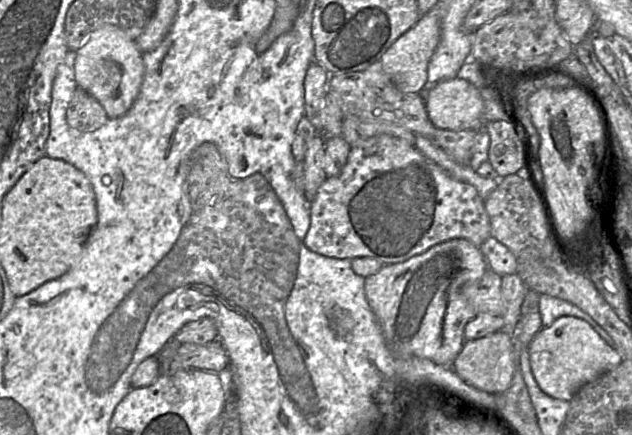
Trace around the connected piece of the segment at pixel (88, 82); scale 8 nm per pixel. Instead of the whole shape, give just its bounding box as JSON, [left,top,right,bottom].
[74,25,144,119]

